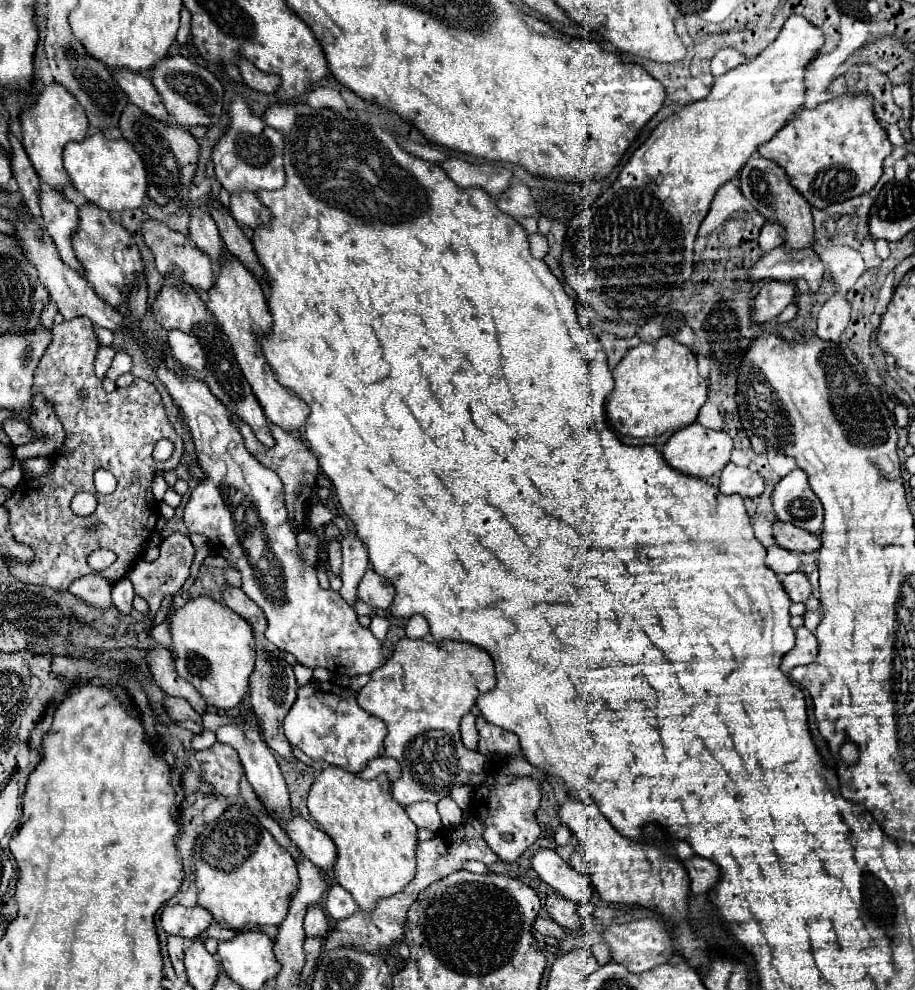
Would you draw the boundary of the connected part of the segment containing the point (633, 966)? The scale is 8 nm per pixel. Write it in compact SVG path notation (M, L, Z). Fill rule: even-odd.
M639 919L631 923L611 923L603 929L603 943L611 951L611 959L625 965L631 973L643 973L661 963L667 963L673 957L673 937L669 937L669 929L665 923L657 919Z

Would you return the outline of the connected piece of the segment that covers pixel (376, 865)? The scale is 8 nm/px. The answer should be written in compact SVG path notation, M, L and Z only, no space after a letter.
M339 767L323 769L307 795L307 807L317 825L333 839L337 847L337 861L333 873L337 883L347 889L361 911L369 913L375 909L379 899L395 895L415 877L415 849L417 849L417 827L405 813L405 809L391 797L391 781L385 773L375 779L361 779Z

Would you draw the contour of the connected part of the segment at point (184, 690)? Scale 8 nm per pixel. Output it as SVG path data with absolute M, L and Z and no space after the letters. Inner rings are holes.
M160 645L151 647L148 651L147 665L149 665L149 671L153 675L153 681L171 697L183 697L191 703L191 707L197 711L197 713L205 713L207 705L205 701L201 699L201 695L183 679L177 675L175 671L175 665L173 665L173 657L167 649L163 649Z

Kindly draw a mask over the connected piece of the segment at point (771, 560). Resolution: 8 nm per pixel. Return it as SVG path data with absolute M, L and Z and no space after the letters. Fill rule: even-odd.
M771 545L767 547L767 557L765 557L765 565L769 569L773 569L777 575L787 575L799 569L799 555L793 551L785 551L779 545Z

